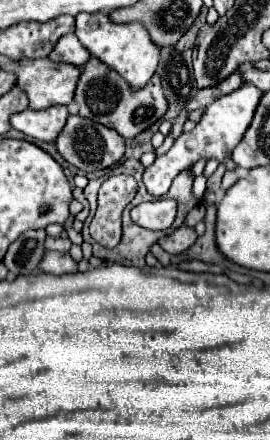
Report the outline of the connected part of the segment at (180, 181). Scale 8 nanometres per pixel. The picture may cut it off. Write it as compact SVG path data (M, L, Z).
M179 174L173 180L173 186L169 190L169 198L177 200L177 204L179 204L175 224L171 226L171 230L175 230L175 228L179 228L183 224L187 212L199 204L199 200L193 196L193 174L189 178L185 178L185 174Z

